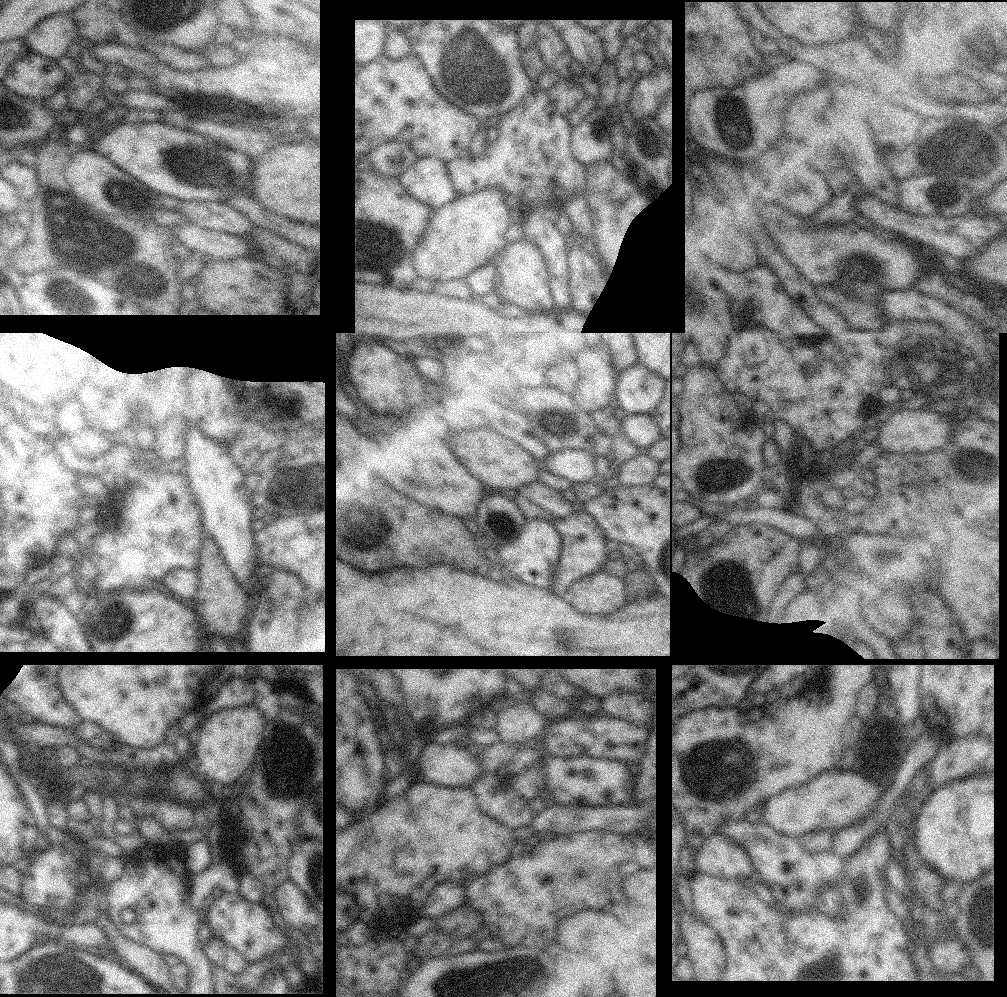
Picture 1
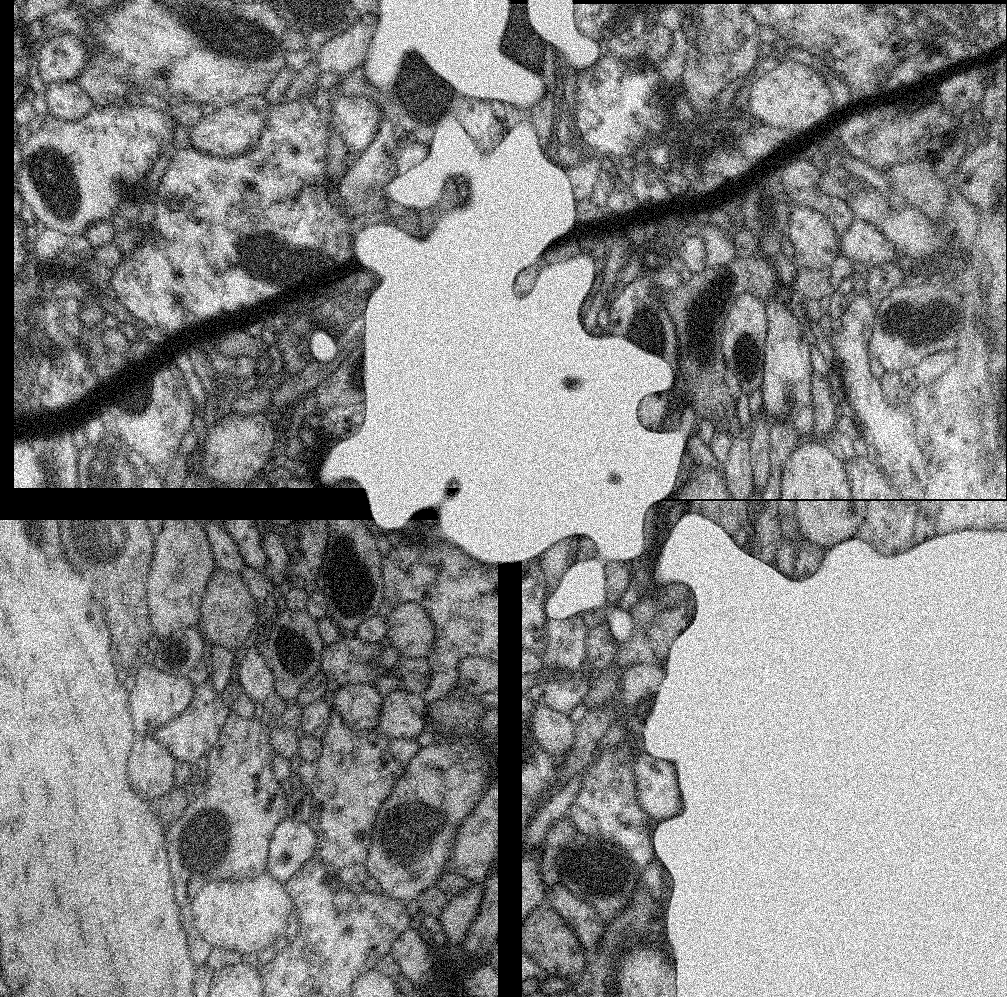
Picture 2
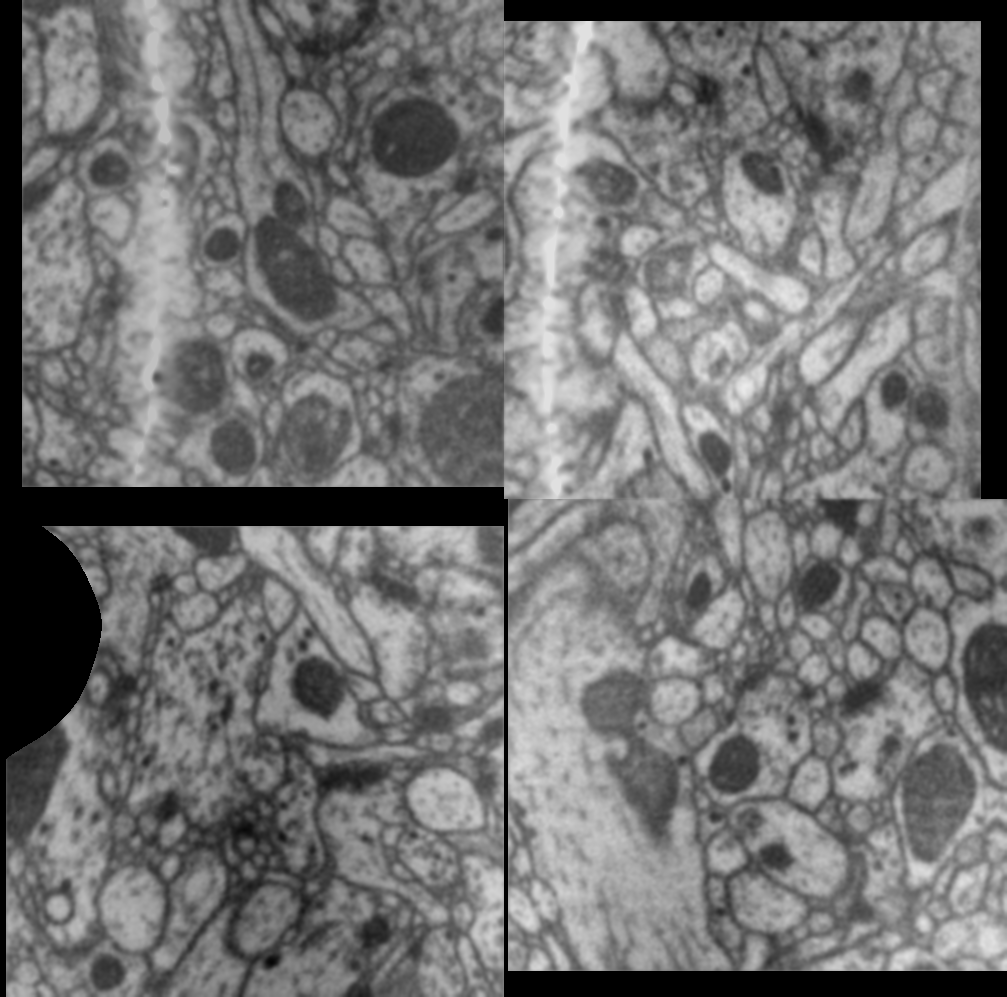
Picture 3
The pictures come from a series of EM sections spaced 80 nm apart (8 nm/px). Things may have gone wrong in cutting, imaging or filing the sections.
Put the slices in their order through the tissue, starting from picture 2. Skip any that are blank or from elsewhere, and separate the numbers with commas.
2, 1, 3

